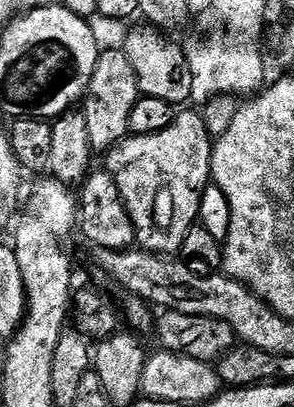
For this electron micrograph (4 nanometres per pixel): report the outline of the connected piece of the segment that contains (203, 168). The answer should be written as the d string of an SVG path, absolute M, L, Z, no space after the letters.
M190 109L179 110L177 114L175 114L174 120L172 120L171 124L168 125L168 127L165 128L163 131L154 132L151 135L131 134L129 137L123 139L121 143L117 143L117 145L115 145L115 147L110 152L108 152L108 154L105 156L106 165L104 165L105 170L110 173L111 177L115 179L116 185L119 186L119 191L120 191L121 197L123 198L123 203L127 207L128 213L131 215L132 225L137 231L137 242L136 242L137 246L139 248L142 248L148 251L157 251L159 255L168 255L171 257L177 256L179 252L181 252L182 246L184 245L184 236L188 233L188 229L192 229L198 223L198 210L200 209L200 197L202 196L202 190L204 190L205 187L211 186L211 183L212 183L212 180L210 178L210 166L212 165L212 153L214 152L214 144L212 142L212 136L209 133L208 125L205 124L205 117L203 115L203 112L198 109L194 109L197 111L186 111L186 110L190 110Z

